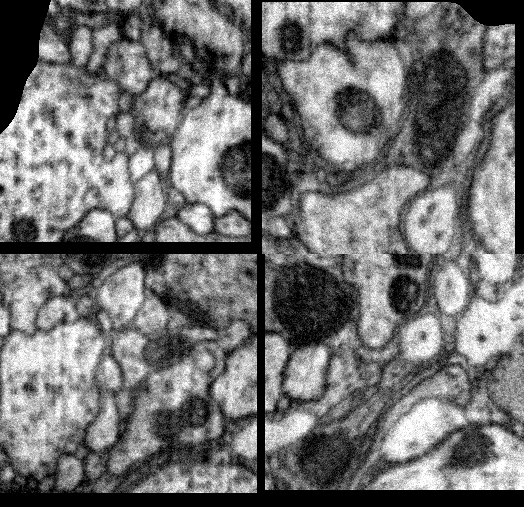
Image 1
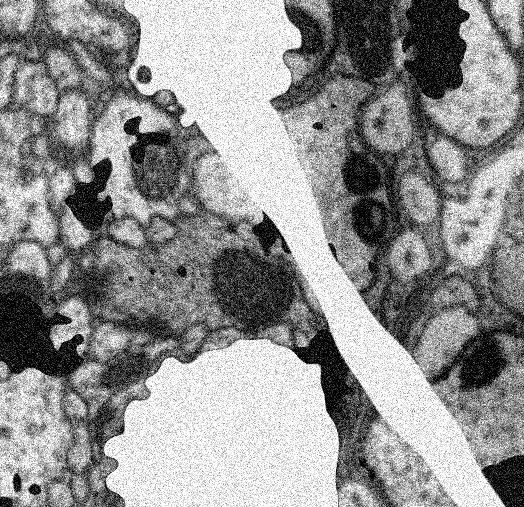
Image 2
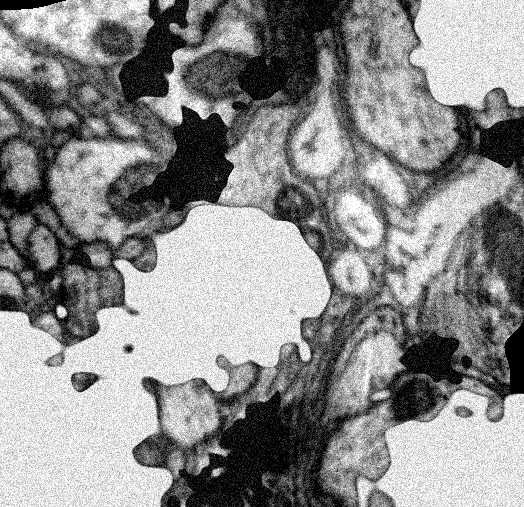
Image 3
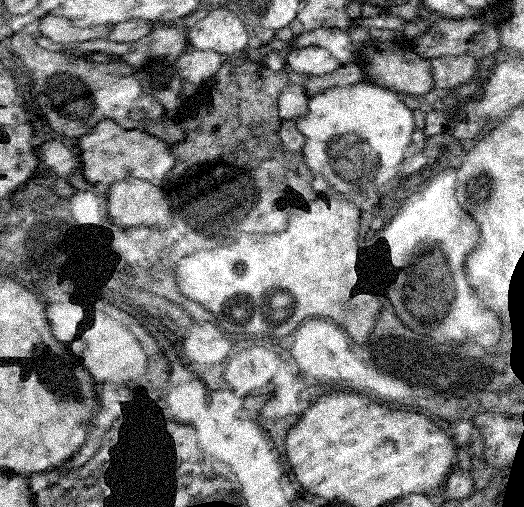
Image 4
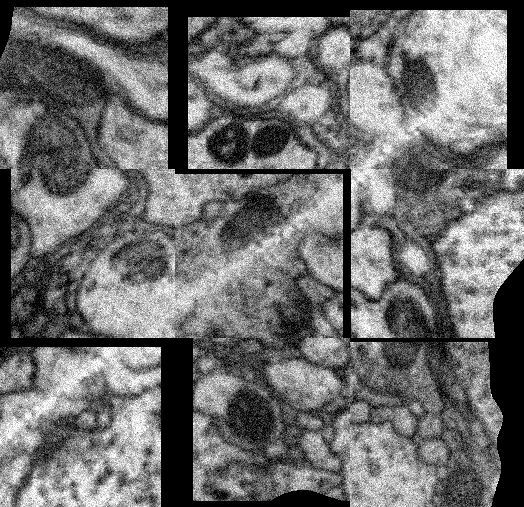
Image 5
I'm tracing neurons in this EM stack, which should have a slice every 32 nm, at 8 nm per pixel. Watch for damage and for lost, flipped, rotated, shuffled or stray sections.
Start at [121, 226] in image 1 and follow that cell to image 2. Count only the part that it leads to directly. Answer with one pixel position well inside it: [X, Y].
[56, 253]

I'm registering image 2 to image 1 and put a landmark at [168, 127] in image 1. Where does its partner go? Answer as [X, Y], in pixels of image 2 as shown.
[82, 141]

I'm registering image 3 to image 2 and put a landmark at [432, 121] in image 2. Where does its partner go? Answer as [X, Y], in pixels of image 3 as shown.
[364, 137]

